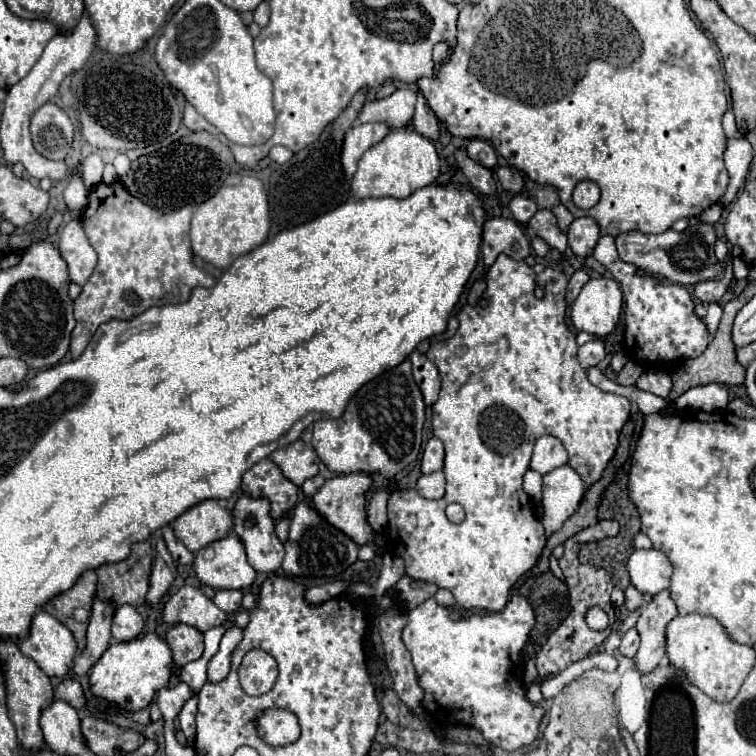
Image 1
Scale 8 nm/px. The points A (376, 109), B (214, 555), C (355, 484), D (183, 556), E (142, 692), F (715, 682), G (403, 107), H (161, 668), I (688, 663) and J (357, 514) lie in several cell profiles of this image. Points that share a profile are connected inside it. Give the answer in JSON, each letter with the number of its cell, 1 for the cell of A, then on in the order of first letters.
{"A":1,"B":2,"C":3,"D":4,"E":5,"F":6,"G":1,"H":5,"I":6,"J":3}

